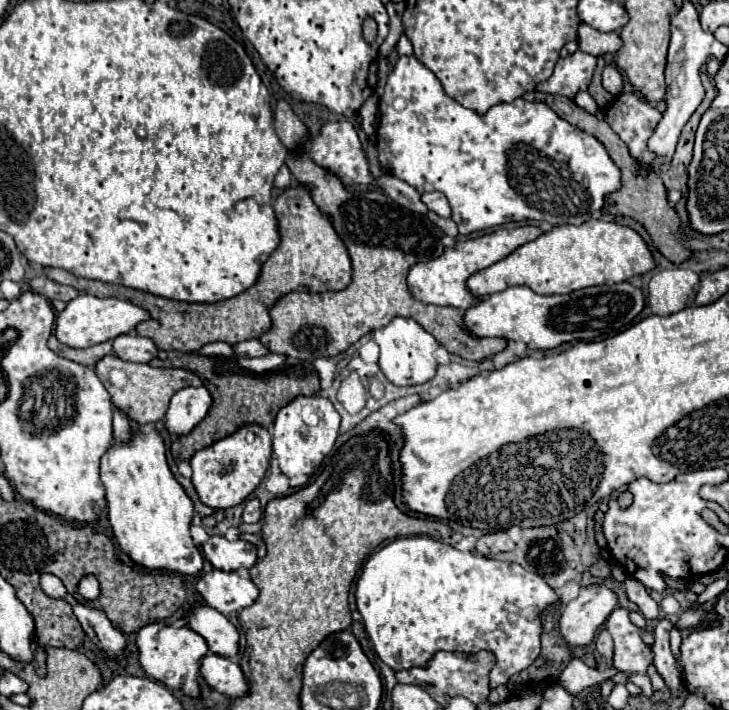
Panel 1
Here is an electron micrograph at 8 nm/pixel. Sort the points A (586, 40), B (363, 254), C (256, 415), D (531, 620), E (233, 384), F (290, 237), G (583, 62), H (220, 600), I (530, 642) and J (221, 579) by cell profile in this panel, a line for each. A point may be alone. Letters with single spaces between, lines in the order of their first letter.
A
B
C E
D I
F
G
H J

